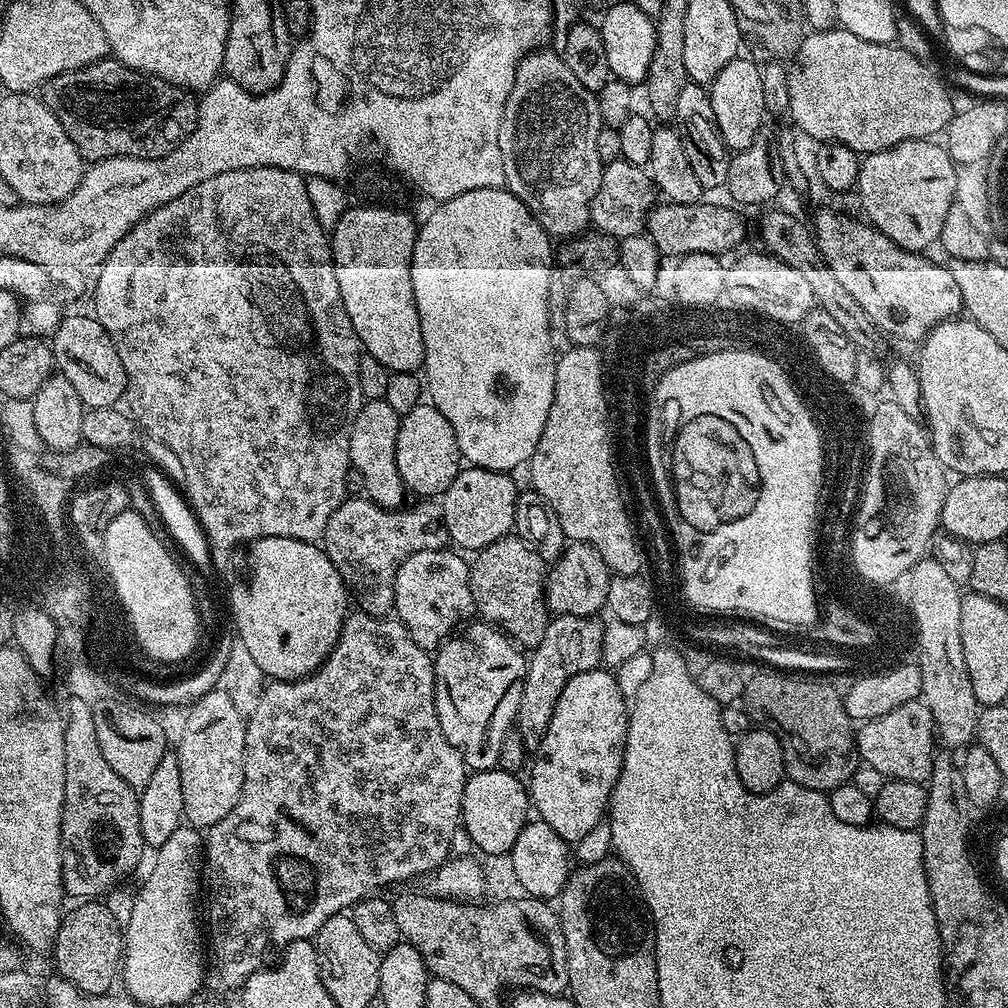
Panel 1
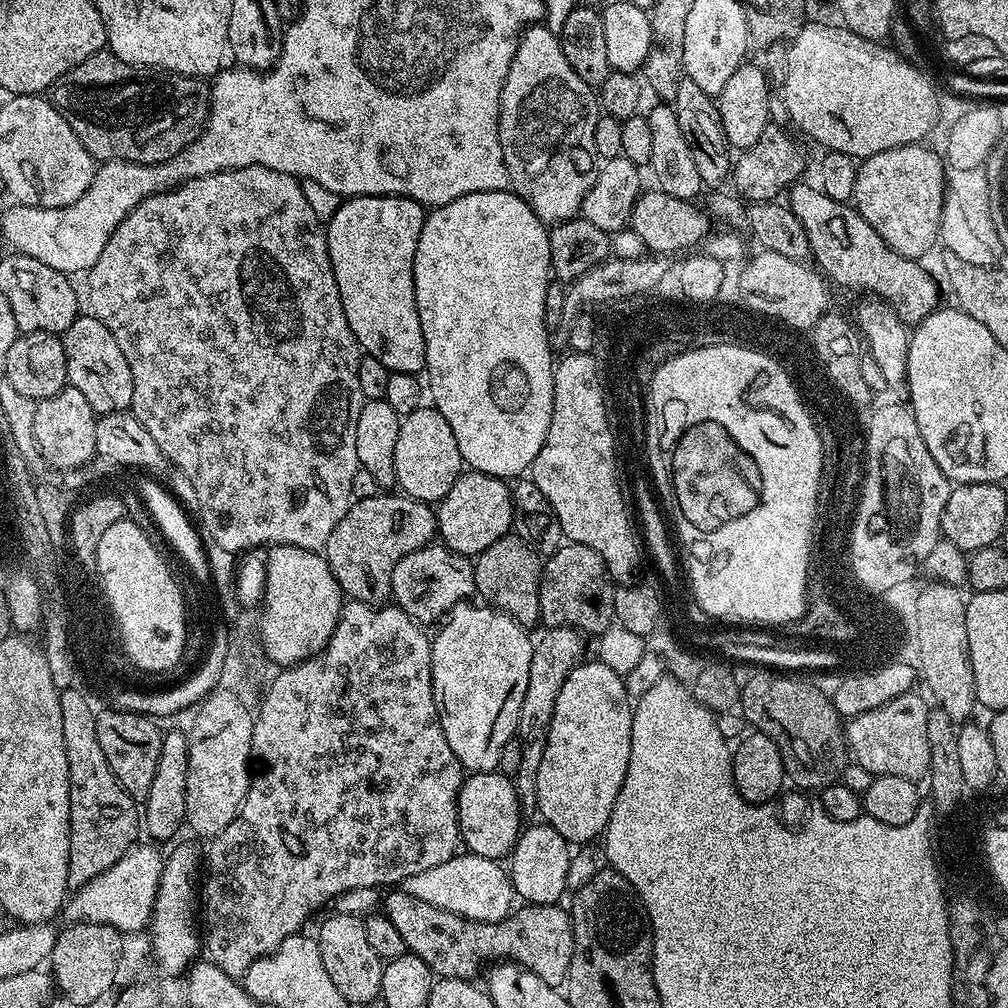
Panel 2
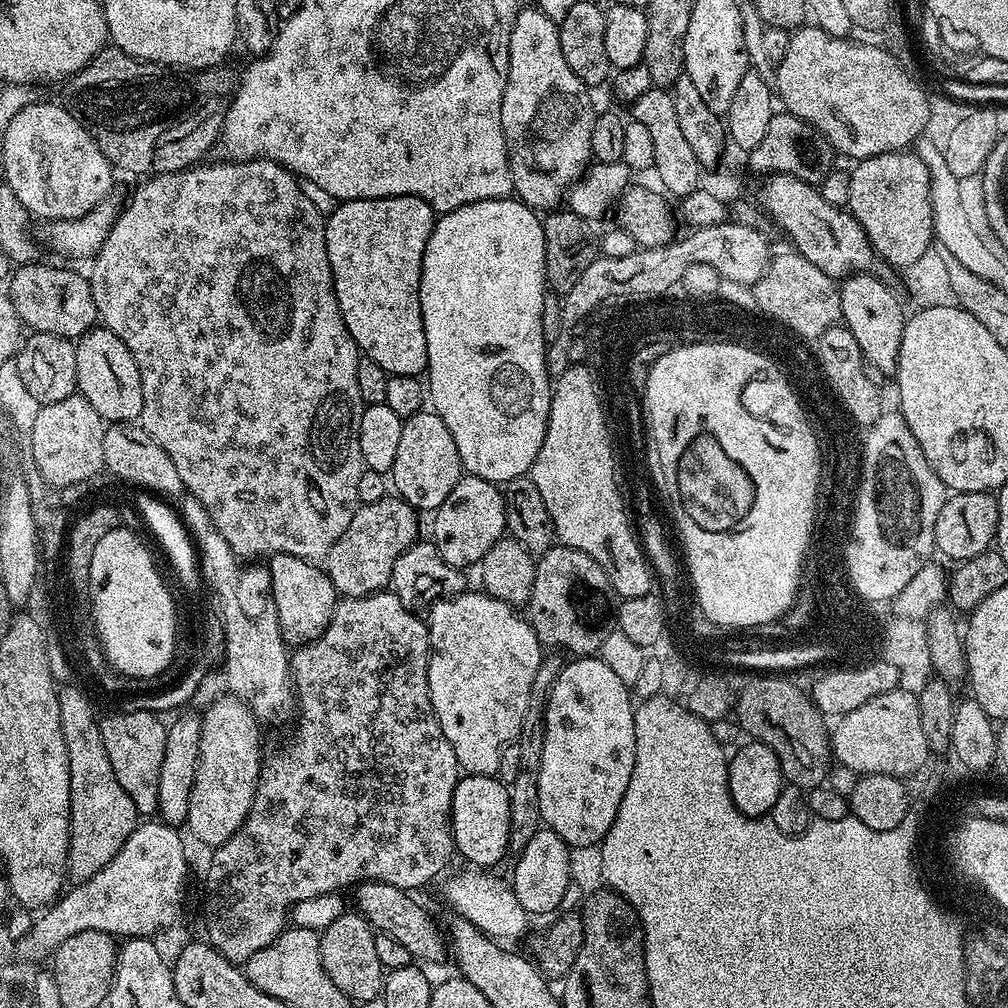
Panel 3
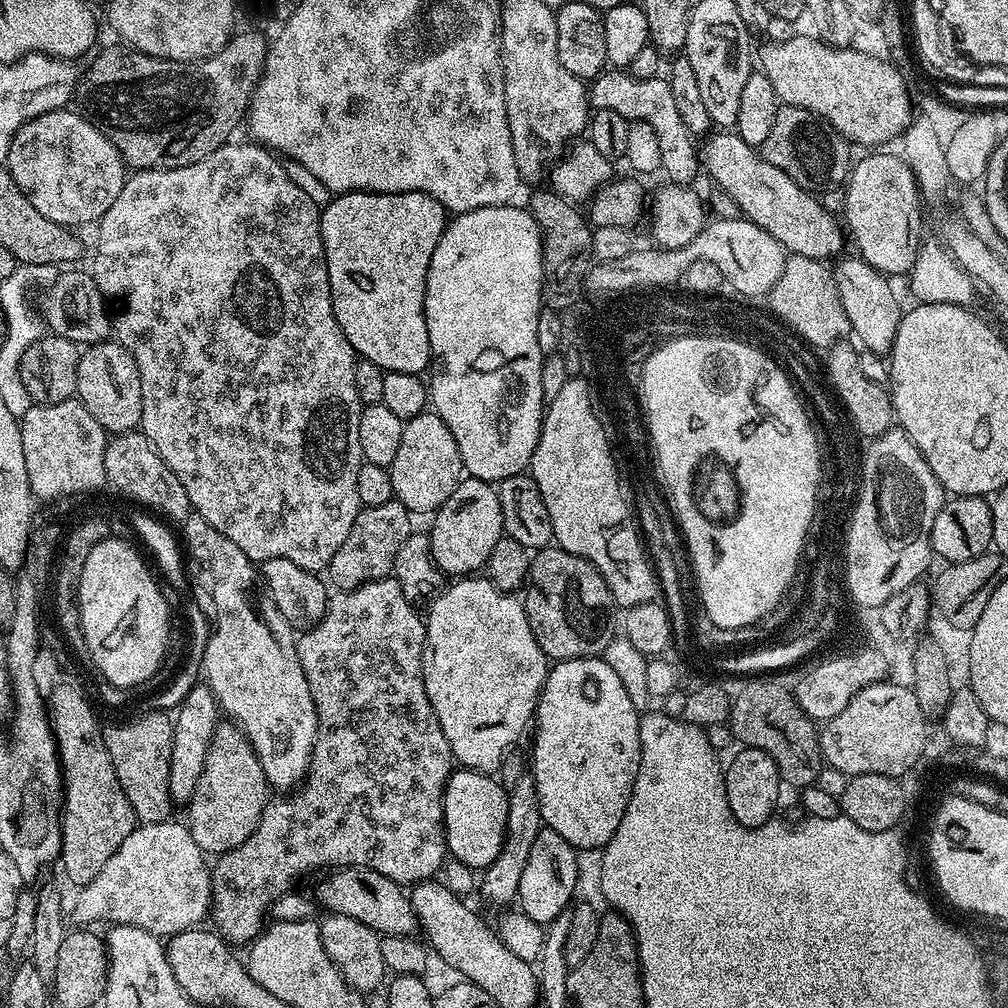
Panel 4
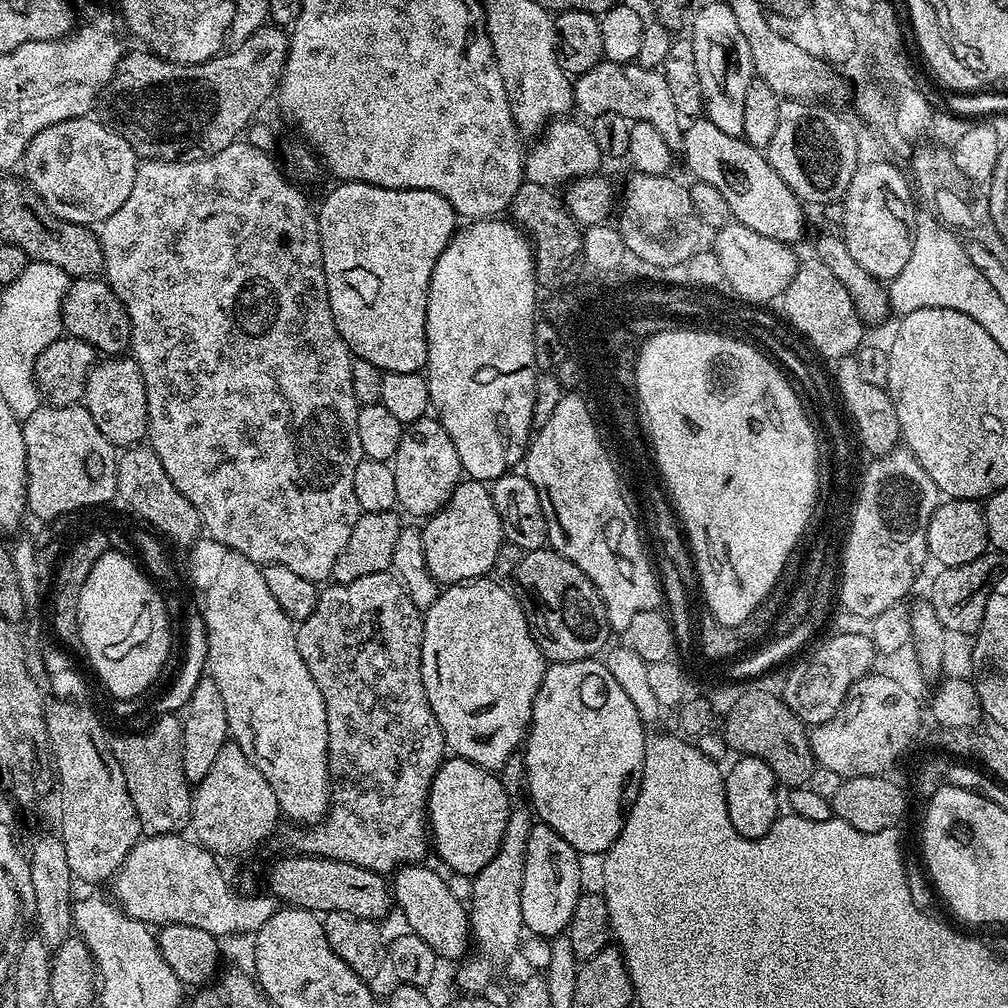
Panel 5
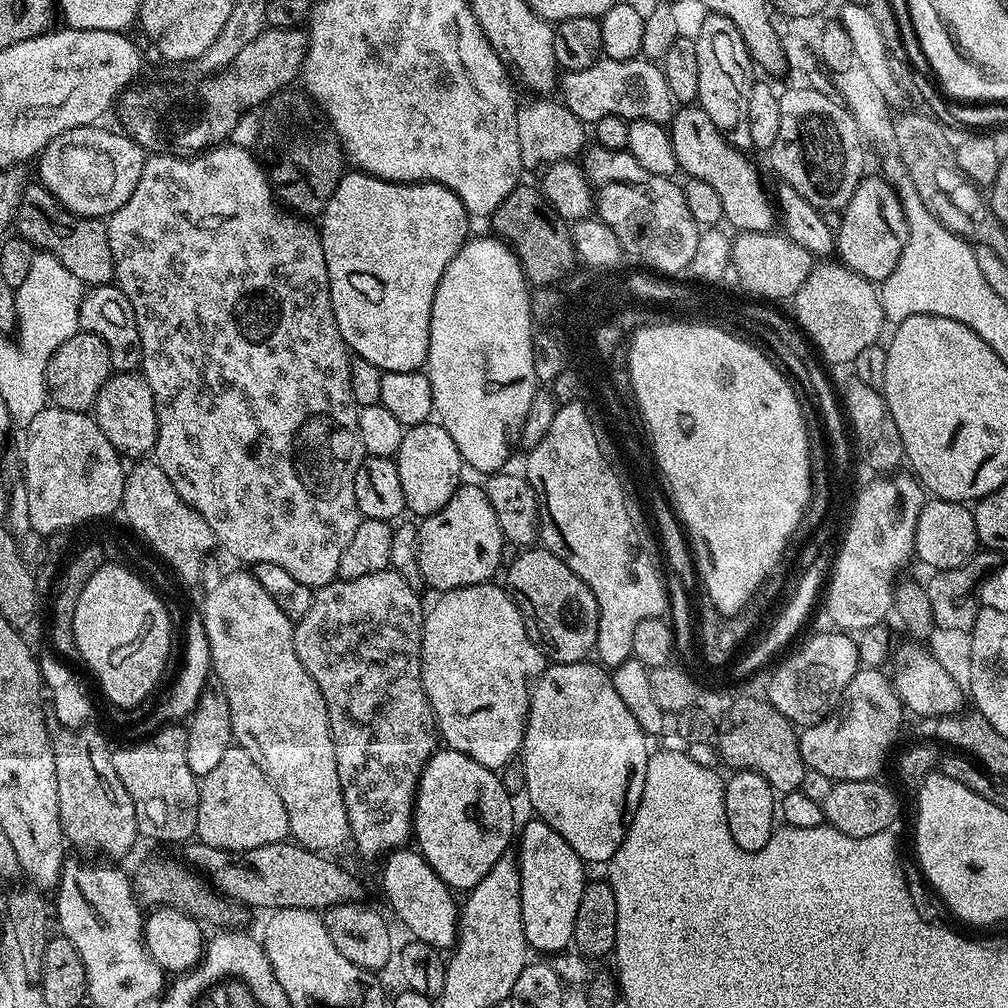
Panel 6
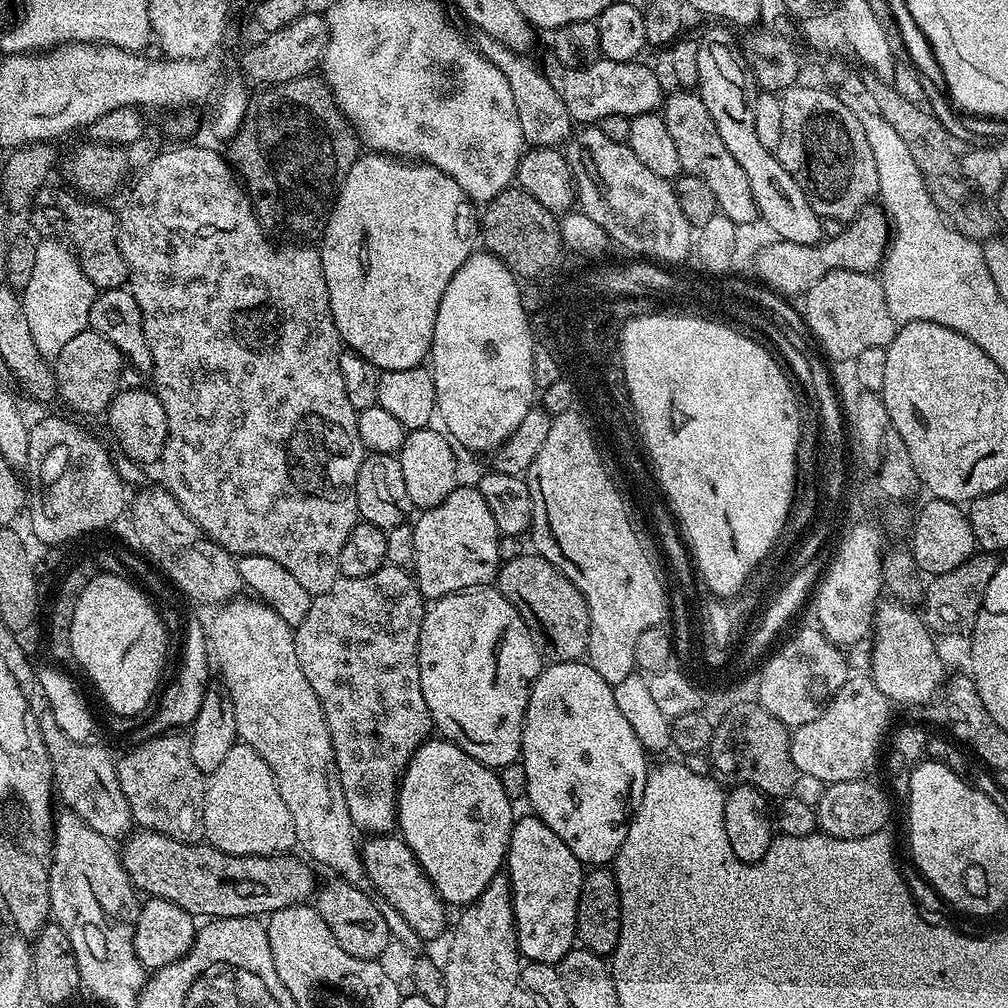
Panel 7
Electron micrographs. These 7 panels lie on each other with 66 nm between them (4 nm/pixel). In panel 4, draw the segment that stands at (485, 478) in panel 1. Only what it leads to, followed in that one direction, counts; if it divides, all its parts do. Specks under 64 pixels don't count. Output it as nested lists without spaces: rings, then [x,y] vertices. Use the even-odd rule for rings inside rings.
[[[461,479],[460,485],[442,502],[442,506],[431,517],[432,532],[428,541],[432,547],[432,560],[439,566],[441,572],[448,578],[468,578],[487,565],[490,558],[490,550],[498,546],[501,536],[504,535],[504,523],[502,522],[502,506],[498,502],[496,488],[487,480]]]

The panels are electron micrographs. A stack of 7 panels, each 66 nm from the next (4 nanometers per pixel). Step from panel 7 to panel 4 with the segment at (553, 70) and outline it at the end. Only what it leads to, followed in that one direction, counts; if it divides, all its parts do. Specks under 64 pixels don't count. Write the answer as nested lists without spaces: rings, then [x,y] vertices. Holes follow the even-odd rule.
[[[606,70],[596,77],[590,84],[590,104],[593,109],[609,108],[616,113],[629,117],[632,120],[650,122],[654,126],[654,134],[658,134],[658,146],[662,146],[662,162],[660,167],[663,175],[668,175],[667,179],[673,184],[691,185],[692,179],[696,176],[696,171],[701,171],[702,165],[698,155],[698,144],[692,132],[686,130],[686,122],[682,122],[682,114],[678,114],[678,106],[674,103],[671,83],[667,79],[655,76],[654,78],[634,78],[627,70]]]

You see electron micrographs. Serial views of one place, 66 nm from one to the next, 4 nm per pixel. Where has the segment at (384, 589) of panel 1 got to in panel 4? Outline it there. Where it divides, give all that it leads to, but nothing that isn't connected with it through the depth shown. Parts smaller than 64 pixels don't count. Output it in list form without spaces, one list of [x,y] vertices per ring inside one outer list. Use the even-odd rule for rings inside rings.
[[[395,498],[384,505],[361,507],[358,518],[354,518],[354,526],[350,526],[350,534],[346,534],[346,542],[338,549],[338,554],[330,558],[326,569],[327,579],[332,579],[331,587],[341,592],[354,590],[360,584],[371,580],[383,580],[393,575],[398,550],[402,550],[402,542],[414,531],[413,513],[402,506]]]

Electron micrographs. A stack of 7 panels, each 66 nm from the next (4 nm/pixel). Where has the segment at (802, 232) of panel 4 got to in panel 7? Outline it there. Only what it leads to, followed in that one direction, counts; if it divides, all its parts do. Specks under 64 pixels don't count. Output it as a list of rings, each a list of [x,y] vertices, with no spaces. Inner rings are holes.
[[[675,91],[667,93],[662,104],[662,115],[666,122],[666,130],[670,130],[674,146],[678,150],[678,162],[682,162],[682,173],[700,178],[702,182],[706,182],[710,186],[711,193],[716,199],[719,215],[730,218],[730,222],[734,222],[736,225],[753,223],[757,219],[758,213],[754,194],[750,194],[750,182],[746,178],[742,166],[738,166],[738,162],[734,162],[730,150],[726,150],[726,146],[722,146],[722,138],[718,135],[718,126],[714,126],[714,118],[710,118],[710,110],[706,110],[702,98],[695,91]]]

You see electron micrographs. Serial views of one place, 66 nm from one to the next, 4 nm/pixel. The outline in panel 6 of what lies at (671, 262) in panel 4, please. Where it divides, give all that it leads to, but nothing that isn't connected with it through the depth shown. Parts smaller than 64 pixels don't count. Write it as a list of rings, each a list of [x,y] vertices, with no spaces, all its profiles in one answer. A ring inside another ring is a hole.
[[[741,232],[732,241],[732,268],[734,276],[736,272],[746,291],[753,292],[764,300],[788,302],[800,289],[802,282],[806,282],[810,271],[810,257],[807,252],[794,250],[792,241],[783,234]]]

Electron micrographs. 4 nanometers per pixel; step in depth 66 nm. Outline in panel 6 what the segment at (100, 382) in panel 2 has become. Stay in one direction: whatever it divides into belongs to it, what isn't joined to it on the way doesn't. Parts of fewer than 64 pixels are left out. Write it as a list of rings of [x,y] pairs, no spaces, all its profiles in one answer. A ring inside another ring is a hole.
[[[120,370],[109,376],[96,399],[94,419],[98,422],[102,434],[110,438],[110,442],[121,457],[144,458],[147,457],[144,456],[147,452],[149,455],[156,447],[158,418],[154,406],[154,394],[139,371]]]

